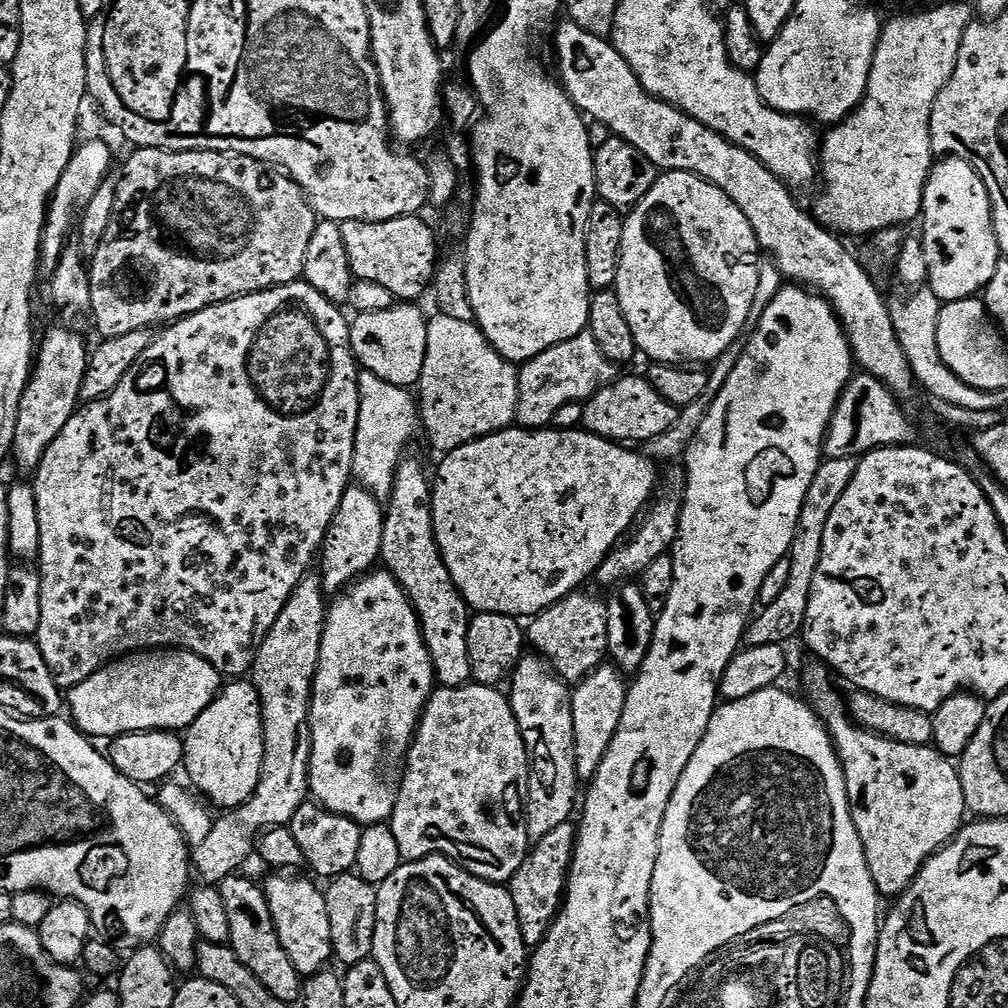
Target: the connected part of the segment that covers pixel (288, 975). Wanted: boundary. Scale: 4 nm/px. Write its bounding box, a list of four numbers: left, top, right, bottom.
[230,879,302,1005]

